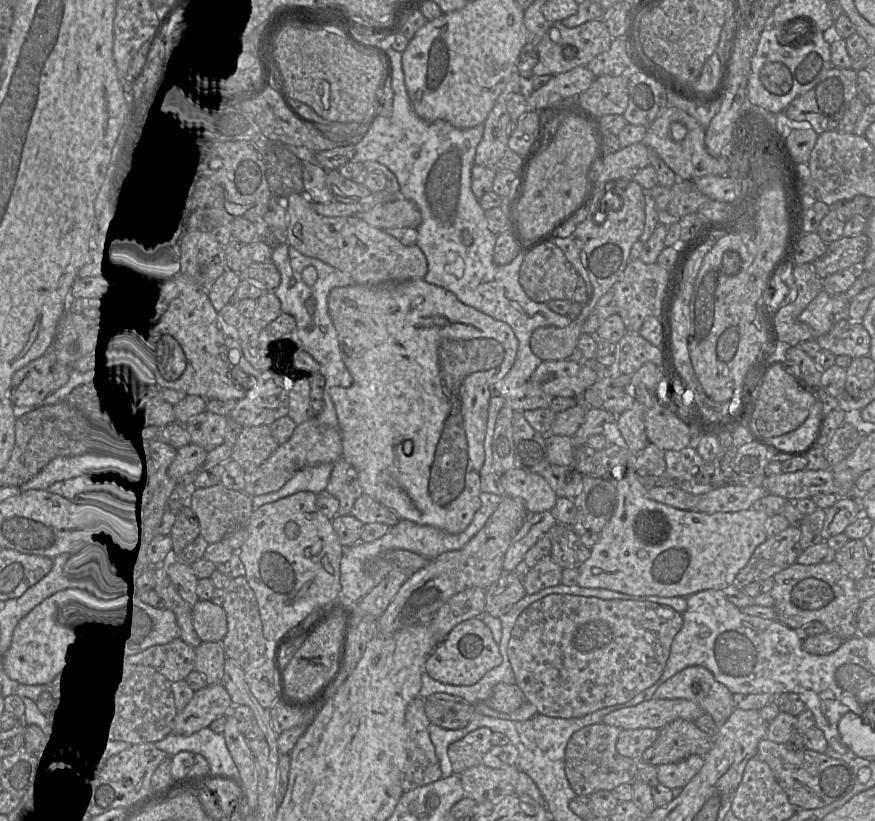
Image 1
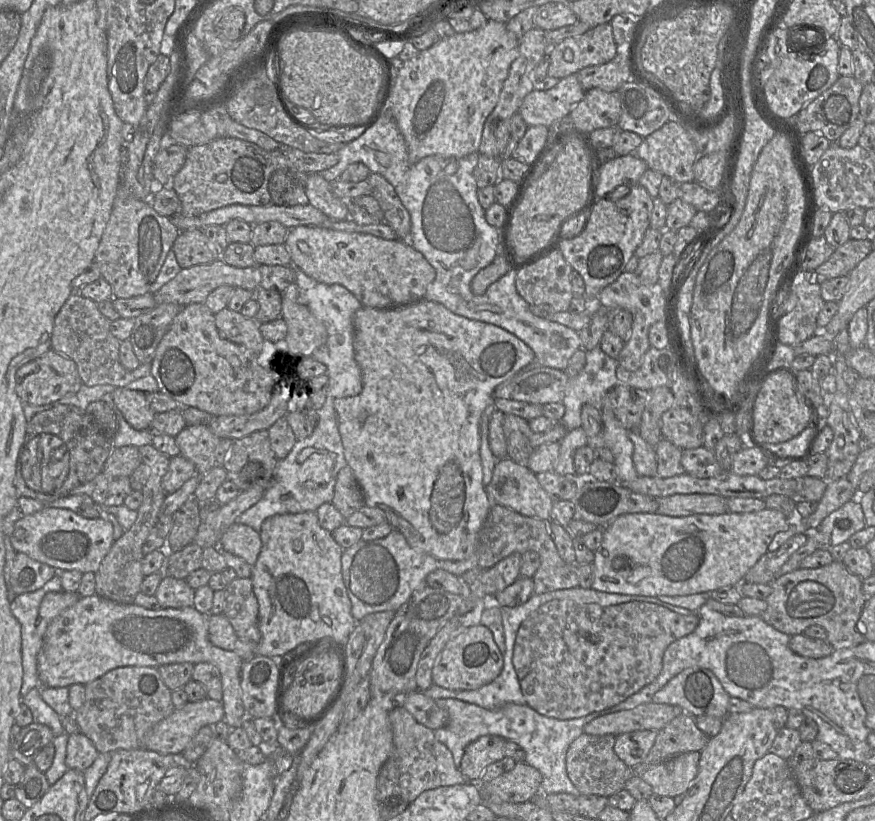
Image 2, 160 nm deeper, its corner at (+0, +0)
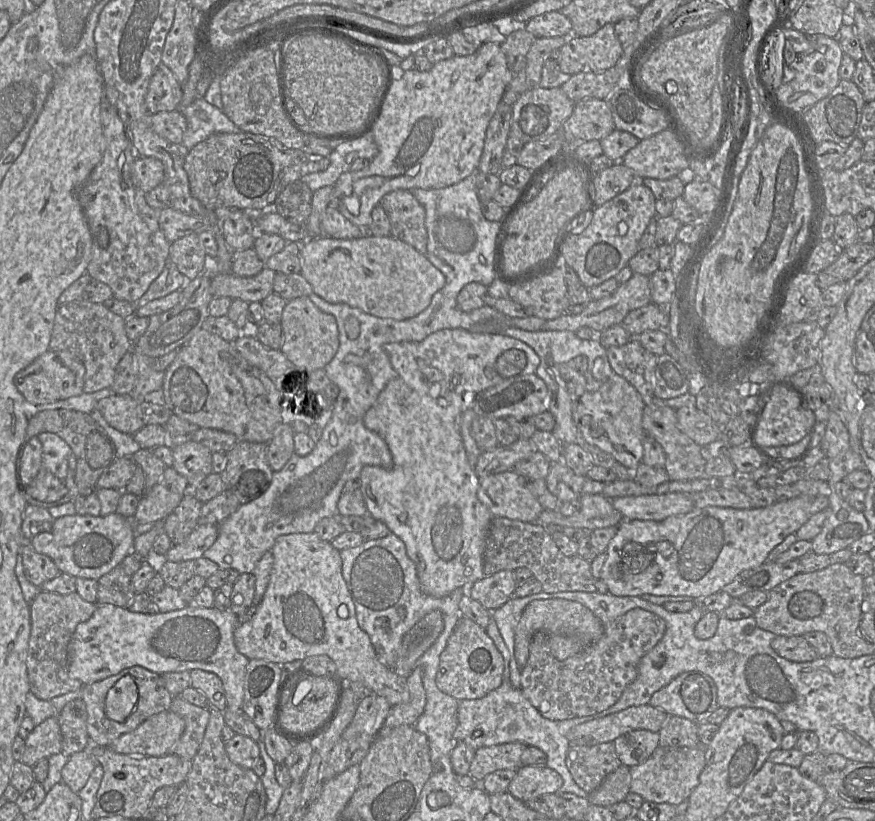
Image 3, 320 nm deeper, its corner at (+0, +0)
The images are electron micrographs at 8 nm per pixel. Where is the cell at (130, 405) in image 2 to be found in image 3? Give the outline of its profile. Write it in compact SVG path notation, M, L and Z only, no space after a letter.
M112 394L101 399L97 409L107 423L120 432L134 435L145 425L142 420L141 402L129 394Z

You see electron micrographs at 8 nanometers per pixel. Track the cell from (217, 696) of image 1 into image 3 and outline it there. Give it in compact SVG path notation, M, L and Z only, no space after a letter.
M167 710L153 715L135 730L115 739L109 747L131 756L164 756L174 748L185 730L185 721Z

